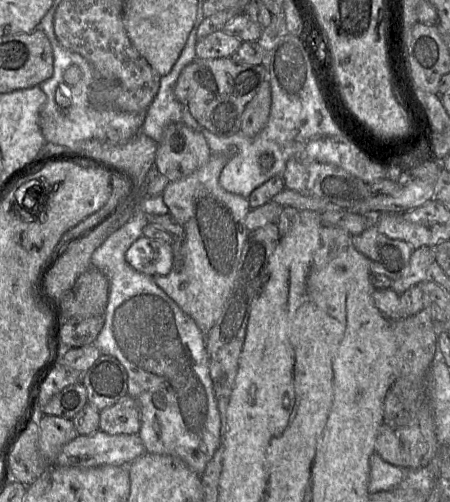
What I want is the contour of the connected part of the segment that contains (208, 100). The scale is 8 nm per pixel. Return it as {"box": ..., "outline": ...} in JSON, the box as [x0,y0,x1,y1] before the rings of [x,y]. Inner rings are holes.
{"box":[186,57,265,136],"outline":[[[230,57],[196,58],[196,72],[190,86],[186,104],[199,125],[217,136],[231,136],[240,131],[241,115],[254,98],[265,79],[265,67],[239,65]]]}

